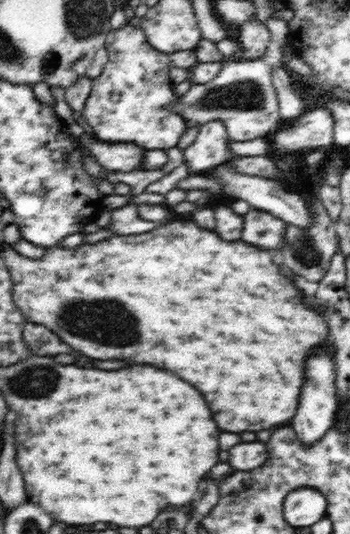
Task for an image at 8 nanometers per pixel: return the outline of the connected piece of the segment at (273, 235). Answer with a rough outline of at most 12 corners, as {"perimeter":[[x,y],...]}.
{"perimeter":[[251,207],[243,216],[242,240],[280,250],[286,223]]}

